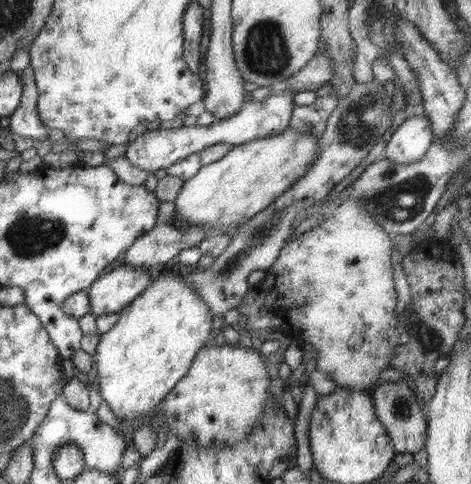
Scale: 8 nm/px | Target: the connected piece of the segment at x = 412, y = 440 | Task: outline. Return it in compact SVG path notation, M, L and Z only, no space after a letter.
M380 381L371 391L371 397L375 403L376 416L382 421L384 428L387 429L395 452L416 454L419 450L424 450L427 438L427 423L424 412L422 412L424 407L417 401L417 397L410 387L406 383L398 381Z

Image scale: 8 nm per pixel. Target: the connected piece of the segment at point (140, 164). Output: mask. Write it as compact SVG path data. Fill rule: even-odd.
M286 90L283 92L272 92L264 101L254 102L246 100L242 108L234 115L216 119L211 125L193 125L181 126L177 129L151 129L144 134L140 134L132 141L132 144L127 145L127 151L124 156L134 166L153 173L160 168L168 168L175 162L186 158L194 153L202 152L208 146L216 144L230 144L230 146L241 145L246 142L265 139L274 135L283 133L289 128L292 118L292 110L294 104L294 93Z

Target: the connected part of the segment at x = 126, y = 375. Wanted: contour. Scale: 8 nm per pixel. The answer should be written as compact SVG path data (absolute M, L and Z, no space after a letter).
M170 270L154 280L126 309L119 312L120 317L114 328L100 335L93 360L96 362L99 392L120 422L132 422L144 416L150 408L160 404L164 396L174 390L176 384L188 374L191 364L200 350L205 348L208 336L212 334L212 312L196 292L182 277L183 270Z

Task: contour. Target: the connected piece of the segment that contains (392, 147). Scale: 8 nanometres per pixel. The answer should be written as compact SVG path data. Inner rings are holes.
M426 114L410 117L400 124L390 136L390 141L385 145L384 158L393 160L398 164L416 163L416 161L424 158L434 140L435 131L432 128L431 120L426 117Z

